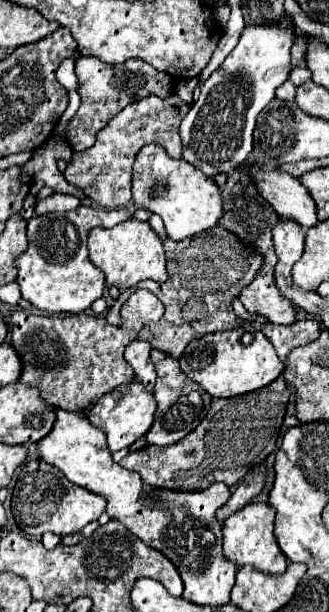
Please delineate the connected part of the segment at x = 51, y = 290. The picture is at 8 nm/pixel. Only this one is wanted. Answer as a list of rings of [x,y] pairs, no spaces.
[[[80,205],[68,213],[50,213],[42,217],[34,217],[28,221],[28,251],[16,259],[18,267],[18,285],[20,293],[26,301],[30,301],[36,309],[46,311],[50,315],[58,313],[82,313],[90,309],[90,305],[102,297],[106,279],[104,273],[94,267],[88,259],[86,237],[94,227],[114,227],[116,223],[130,219],[132,213],[122,207],[114,211],[94,209],[92,205]]]

